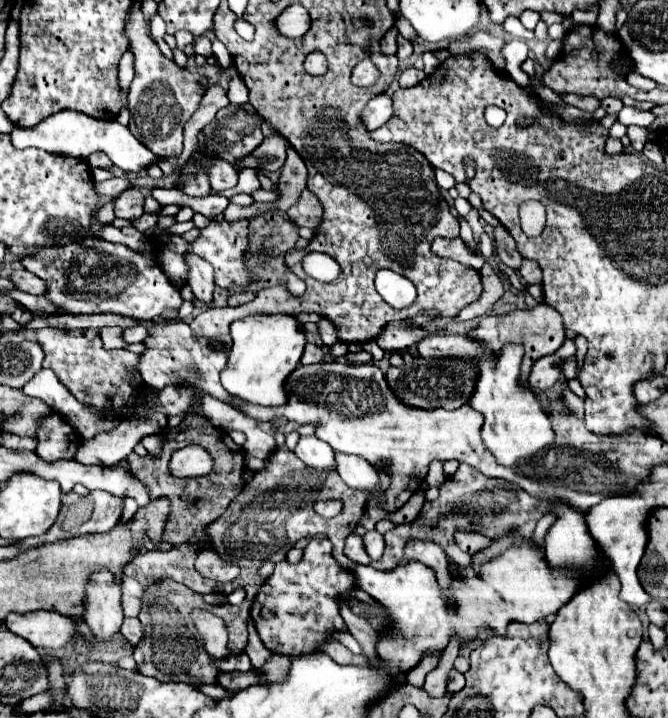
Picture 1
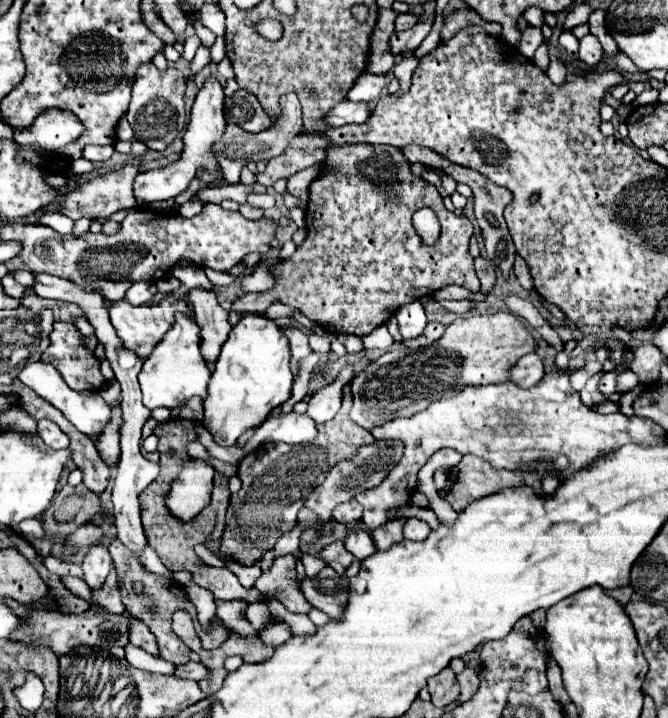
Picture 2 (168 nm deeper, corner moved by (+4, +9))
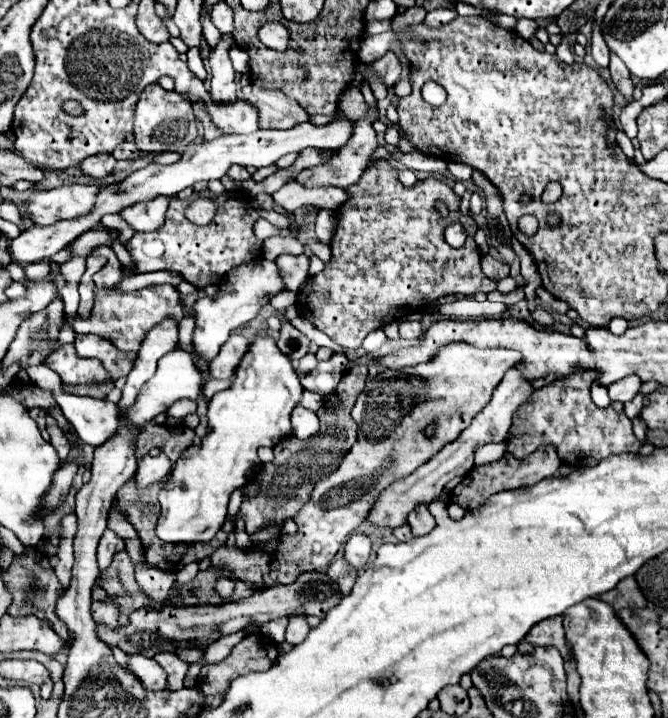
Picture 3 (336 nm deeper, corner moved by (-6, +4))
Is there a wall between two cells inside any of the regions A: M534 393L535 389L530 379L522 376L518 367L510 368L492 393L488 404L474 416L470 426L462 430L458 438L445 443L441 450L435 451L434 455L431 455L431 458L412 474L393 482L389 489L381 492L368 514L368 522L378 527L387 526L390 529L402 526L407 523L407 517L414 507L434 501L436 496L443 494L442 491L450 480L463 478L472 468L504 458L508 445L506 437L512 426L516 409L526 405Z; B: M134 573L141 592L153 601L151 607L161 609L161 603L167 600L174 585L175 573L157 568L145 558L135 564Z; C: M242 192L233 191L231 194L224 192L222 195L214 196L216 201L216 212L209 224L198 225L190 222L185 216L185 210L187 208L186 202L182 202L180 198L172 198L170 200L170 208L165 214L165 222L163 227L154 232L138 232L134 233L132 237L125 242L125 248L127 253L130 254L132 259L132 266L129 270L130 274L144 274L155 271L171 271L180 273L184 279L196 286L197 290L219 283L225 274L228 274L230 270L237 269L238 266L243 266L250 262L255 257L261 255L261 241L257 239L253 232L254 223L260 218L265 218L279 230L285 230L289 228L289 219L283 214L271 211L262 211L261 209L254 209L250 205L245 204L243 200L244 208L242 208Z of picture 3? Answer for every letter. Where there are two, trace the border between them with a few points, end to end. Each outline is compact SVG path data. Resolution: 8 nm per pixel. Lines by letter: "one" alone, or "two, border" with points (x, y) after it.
A: two, border (505, 440), (482, 445), (473, 454), (474, 467)
B: one
C: one

